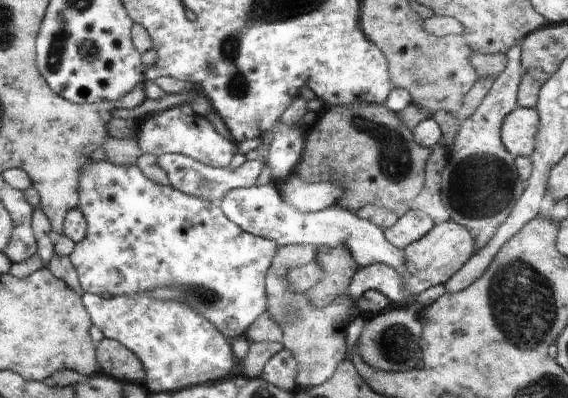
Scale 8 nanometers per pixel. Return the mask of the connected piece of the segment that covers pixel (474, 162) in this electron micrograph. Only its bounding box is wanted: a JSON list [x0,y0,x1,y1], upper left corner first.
[439,43,529,253]

